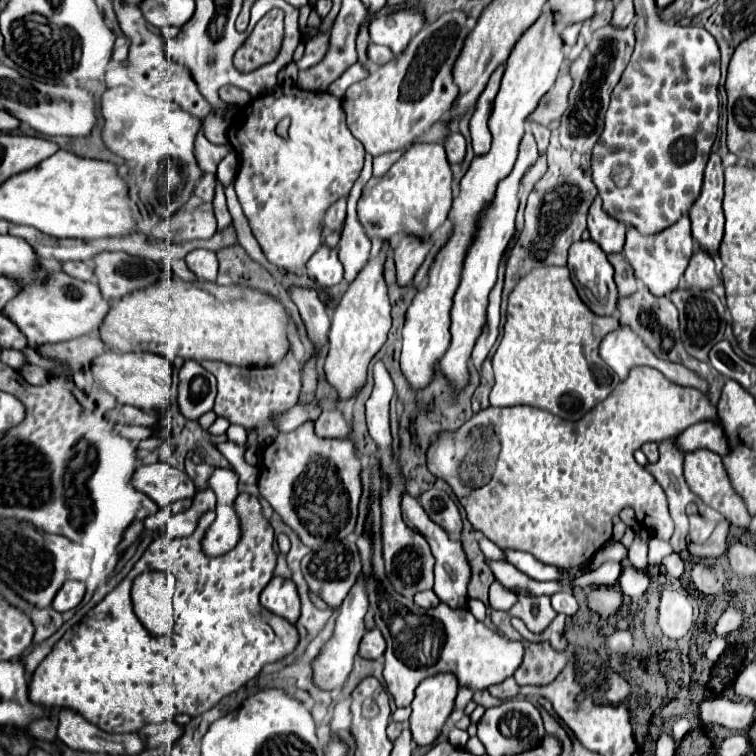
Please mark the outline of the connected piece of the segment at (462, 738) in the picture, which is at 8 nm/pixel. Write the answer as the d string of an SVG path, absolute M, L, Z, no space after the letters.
M452 728L448 740L450 740L450 744L454 744L458 748L464 748L466 742L468 742L468 732L466 730L460 730L460 728Z

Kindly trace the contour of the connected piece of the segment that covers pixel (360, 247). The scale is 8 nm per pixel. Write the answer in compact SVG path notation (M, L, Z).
M368 154L364 160L362 174L358 176L358 180L354 182L348 194L348 216L346 216L346 224L344 224L340 246L338 246L338 258L344 266L344 280L348 282L352 282L360 274L370 254L370 240L364 236L364 230L360 228L360 222L356 218L356 202L360 198L364 184L370 180L370 176L372 176L372 156Z

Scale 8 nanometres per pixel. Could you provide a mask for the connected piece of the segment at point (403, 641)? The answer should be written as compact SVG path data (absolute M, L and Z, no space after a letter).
M380 462L368 470L366 466L360 472L362 480L362 496L358 506L358 522L356 522L356 546L362 558L362 572L366 576L366 592L370 600L370 608L374 612L376 626L386 638L384 652L384 680L388 692L394 696L396 706L410 706L414 698L416 686L434 674L450 672L456 676L458 686L466 686L470 690L486 690L498 682L510 678L524 658L522 642L512 642L506 636L490 630L484 622L476 620L468 608L448 608L446 604L438 604L436 608L418 608L412 600L394 592L392 584L384 574L382 560L382 510L380 510L380 494L382 494L382 472Z

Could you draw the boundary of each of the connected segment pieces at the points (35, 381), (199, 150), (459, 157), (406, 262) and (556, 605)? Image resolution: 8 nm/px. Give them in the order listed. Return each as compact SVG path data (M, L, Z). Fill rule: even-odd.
M24 364L22 368L18 368L18 374L32 386L40 386L40 384L46 384L48 380L48 374L46 370L42 370L40 366L32 366L32 364Z
M200 132L200 136L196 138L196 156L198 156L198 164L200 168L204 168L204 172L210 172L214 174L216 172L216 166L218 162L228 154L232 152L232 146L216 146L216 144L210 144L204 134Z
M450 132L444 140L444 148L446 148L446 158L450 164L460 164L464 160L466 142L460 132Z
M406 236L400 238L400 242L392 250L394 252L394 262L396 262L398 286L408 286L412 282L416 270L424 262L430 248L432 248L430 240L428 240L428 244L420 244L420 240L408 240Z
M562 590L562 592L558 592L558 594L550 596L550 598L552 598L552 608L554 608L556 612L564 612L566 616L574 616L574 614L576 614L578 602L576 602L576 598L572 596L570 590Z

